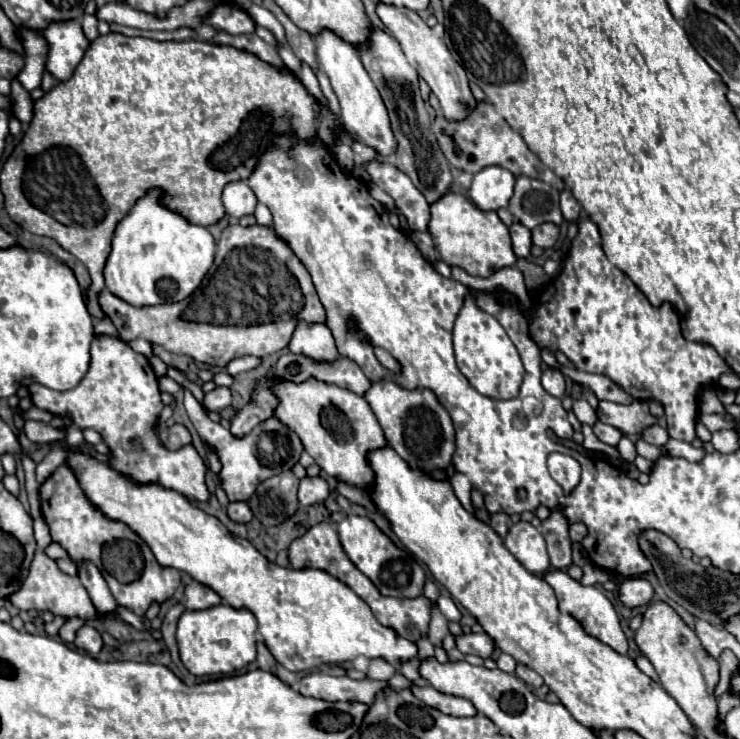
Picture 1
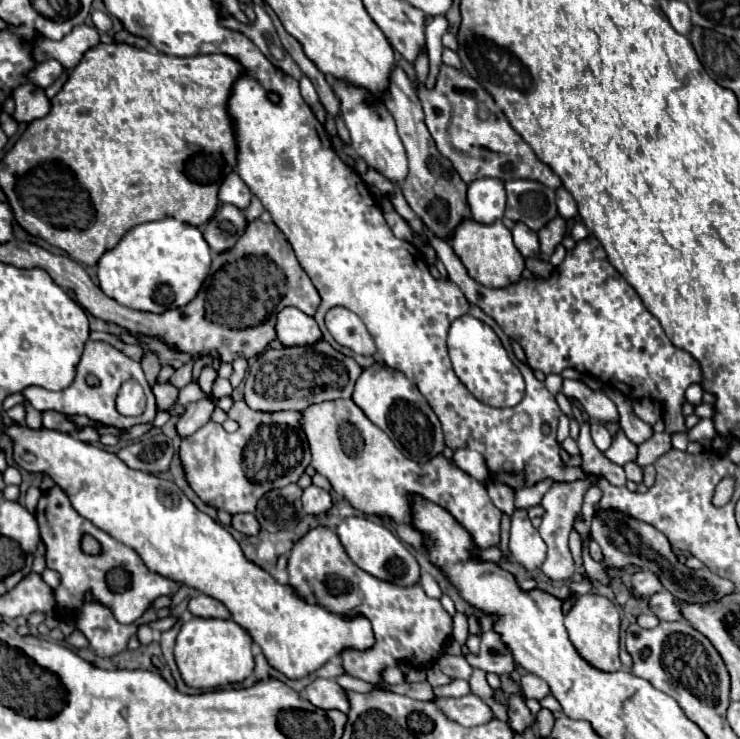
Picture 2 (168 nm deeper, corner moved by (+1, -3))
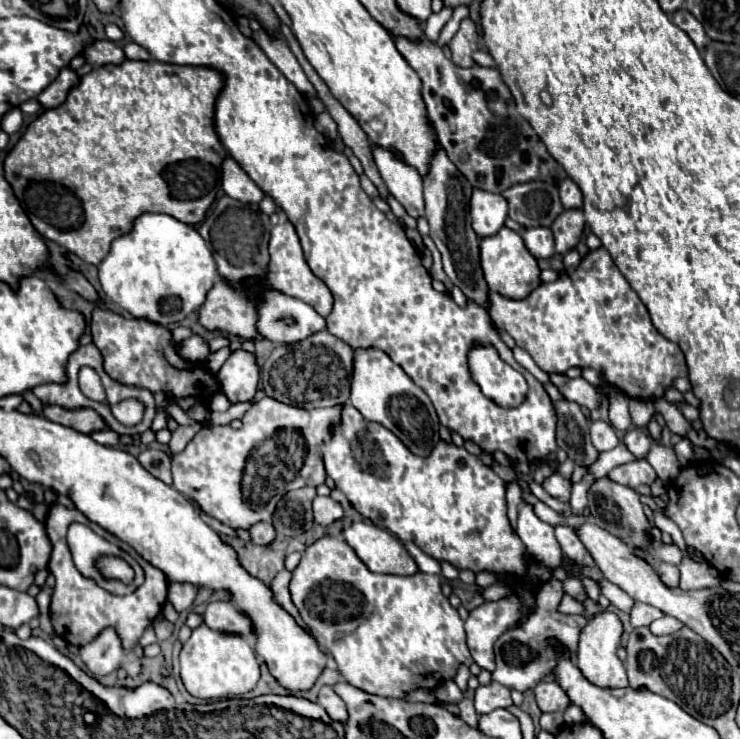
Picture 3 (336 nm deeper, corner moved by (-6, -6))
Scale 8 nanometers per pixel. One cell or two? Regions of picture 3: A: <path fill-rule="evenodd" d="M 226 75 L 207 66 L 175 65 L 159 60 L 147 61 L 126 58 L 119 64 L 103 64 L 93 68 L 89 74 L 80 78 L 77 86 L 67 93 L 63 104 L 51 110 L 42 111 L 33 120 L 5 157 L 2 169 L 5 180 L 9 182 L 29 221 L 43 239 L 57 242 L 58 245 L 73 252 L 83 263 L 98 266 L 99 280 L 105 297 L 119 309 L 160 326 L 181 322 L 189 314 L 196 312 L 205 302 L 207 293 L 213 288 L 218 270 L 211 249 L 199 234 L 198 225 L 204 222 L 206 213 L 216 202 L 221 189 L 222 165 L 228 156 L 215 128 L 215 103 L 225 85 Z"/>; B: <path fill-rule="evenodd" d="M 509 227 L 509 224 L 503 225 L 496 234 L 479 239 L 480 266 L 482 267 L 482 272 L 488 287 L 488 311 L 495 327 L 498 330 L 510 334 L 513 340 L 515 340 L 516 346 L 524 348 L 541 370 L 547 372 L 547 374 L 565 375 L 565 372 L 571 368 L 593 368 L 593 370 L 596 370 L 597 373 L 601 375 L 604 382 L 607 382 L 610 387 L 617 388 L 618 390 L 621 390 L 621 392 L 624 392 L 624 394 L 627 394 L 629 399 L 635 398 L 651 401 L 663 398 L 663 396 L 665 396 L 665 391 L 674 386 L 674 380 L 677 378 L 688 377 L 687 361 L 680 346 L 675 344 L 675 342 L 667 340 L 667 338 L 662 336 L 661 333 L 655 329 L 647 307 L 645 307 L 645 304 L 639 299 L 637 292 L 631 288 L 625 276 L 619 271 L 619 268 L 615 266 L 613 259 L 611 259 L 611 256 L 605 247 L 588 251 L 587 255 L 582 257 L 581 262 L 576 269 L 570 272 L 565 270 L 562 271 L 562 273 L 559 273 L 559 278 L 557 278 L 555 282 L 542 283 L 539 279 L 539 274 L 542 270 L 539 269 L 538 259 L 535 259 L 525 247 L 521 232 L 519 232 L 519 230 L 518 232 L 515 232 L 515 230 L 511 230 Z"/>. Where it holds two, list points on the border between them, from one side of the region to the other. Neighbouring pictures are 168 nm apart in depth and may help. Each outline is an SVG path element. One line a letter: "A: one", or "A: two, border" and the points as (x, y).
A: two, border (196, 228), (168, 213), (143, 213), (127, 233), (120, 235), (110, 245), (98, 265)
B: two, border (542, 283), (539, 283), (525, 297), (519, 299), (507, 297), (497, 291), (488, 291)

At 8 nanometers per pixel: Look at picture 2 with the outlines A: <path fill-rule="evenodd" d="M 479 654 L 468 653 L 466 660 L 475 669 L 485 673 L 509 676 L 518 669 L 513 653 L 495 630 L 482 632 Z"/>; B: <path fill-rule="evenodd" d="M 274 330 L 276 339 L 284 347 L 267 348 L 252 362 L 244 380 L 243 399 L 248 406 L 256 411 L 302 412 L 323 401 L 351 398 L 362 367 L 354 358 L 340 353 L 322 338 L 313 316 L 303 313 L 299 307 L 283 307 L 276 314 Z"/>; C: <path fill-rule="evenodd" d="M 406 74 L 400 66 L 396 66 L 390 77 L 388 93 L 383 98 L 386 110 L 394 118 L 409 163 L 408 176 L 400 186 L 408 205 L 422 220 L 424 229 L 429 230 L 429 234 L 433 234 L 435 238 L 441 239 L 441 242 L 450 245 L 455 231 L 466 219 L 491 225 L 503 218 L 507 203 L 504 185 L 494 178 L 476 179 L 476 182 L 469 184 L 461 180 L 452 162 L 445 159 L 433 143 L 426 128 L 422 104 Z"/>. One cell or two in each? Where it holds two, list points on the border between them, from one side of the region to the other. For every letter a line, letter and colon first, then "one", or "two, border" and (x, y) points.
A: one
B: two, border (321, 338), (312, 343), (284, 346)
C: two, border (467, 184), (466, 201), (471, 218)

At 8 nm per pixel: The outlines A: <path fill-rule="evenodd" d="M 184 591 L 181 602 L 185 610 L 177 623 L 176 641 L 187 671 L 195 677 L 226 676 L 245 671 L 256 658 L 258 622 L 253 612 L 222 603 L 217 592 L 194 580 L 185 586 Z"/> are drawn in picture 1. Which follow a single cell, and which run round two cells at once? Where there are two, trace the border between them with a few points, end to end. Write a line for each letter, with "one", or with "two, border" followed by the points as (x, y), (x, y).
A: two, border (221, 603), (204, 609), (185, 609)

